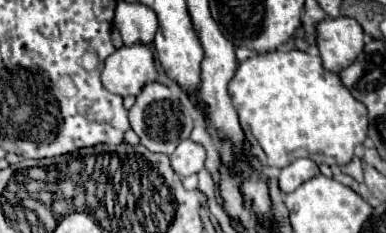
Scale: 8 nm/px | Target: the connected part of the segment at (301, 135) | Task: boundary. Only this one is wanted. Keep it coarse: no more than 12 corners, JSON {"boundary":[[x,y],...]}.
{"boundary":[[237,47],[228,93],[267,164],[345,165],[367,109],[303,51]]}

